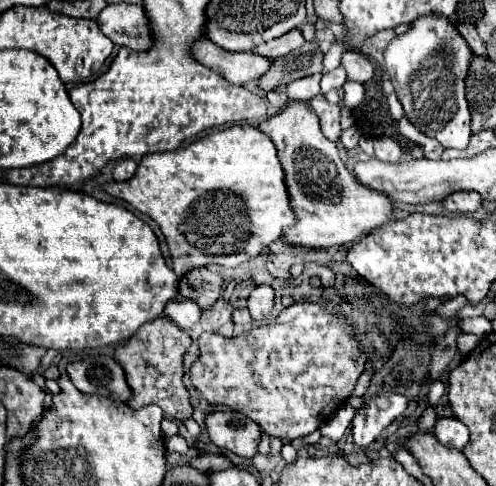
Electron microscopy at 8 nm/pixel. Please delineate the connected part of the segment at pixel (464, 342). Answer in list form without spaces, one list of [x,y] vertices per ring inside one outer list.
[[[460,333],[457,346],[461,352],[469,354],[473,349],[475,349],[475,347],[477,347],[479,341],[480,339],[474,334]]]

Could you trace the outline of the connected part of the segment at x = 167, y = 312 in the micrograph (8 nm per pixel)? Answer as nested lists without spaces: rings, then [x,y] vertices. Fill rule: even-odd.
[[[173,297],[167,307],[163,309],[163,317],[167,317],[169,321],[173,321],[175,325],[179,325],[181,329],[189,331],[195,323],[199,323],[201,319],[201,313],[199,311],[199,305],[195,305],[193,301],[187,301],[185,297]]]

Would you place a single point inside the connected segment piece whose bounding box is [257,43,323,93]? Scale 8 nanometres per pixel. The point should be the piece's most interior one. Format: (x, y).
(308, 60)

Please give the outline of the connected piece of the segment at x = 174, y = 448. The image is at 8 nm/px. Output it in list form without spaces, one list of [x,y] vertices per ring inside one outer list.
[[[180,434],[166,439],[165,447],[167,451],[177,452],[180,454],[185,454],[189,449],[187,441]]]

